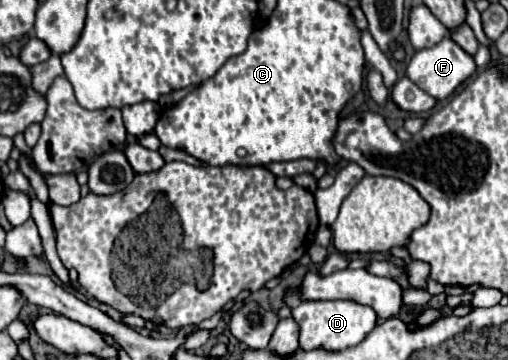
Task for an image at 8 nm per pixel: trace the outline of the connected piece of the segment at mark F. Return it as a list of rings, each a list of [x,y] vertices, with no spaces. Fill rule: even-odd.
[[[445,36],[439,44],[415,52],[407,66],[407,76],[427,94],[431,94],[437,100],[445,100],[449,94],[455,92],[459,84],[463,84],[473,72],[477,70],[475,60],[471,54],[467,54],[459,44],[455,44],[449,36]]]

